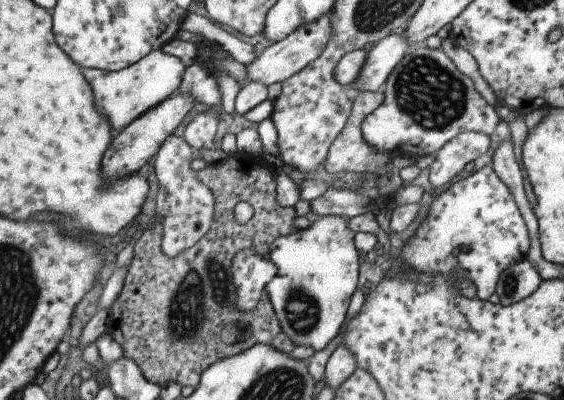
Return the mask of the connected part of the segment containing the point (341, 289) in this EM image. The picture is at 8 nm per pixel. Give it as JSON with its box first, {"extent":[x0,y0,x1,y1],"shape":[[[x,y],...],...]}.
{"extent":[264,216,359,352],"shape":[[[323,216],[317,218],[309,228],[275,238],[271,242],[266,258],[277,268],[277,274],[265,284],[264,289],[280,330],[287,336],[287,340],[291,340],[293,348],[307,346],[317,352],[324,349],[337,335],[346,316],[350,298],[359,286],[359,254],[355,249],[353,236],[354,233],[347,228],[347,219],[343,216]]]}

